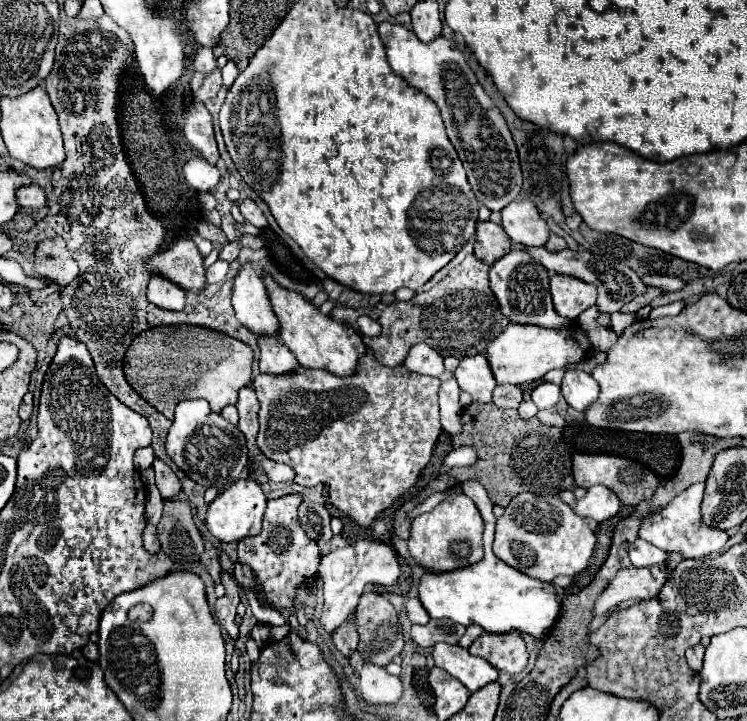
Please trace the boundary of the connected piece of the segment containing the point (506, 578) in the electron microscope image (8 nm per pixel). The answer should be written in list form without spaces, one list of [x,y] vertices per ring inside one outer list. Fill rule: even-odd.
[[[466,481],[466,495],[472,497],[484,522],[484,559],[478,561],[476,565],[458,569],[458,573],[452,571],[446,575],[430,575],[426,571],[422,575],[420,589],[418,589],[420,591],[418,597],[424,605],[424,609],[428,611],[428,615],[432,619],[444,617],[444,619],[452,619],[454,623],[464,625],[464,627],[480,625],[484,631],[496,633],[496,635],[518,631],[522,635],[534,637],[534,641],[546,641],[552,635],[556,621],[562,615],[562,599],[556,593],[556,587],[552,583],[532,579],[532,577],[512,569],[498,557],[494,557],[492,550],[496,526],[496,517],[492,515],[494,505],[488,499],[488,495],[480,483]]]

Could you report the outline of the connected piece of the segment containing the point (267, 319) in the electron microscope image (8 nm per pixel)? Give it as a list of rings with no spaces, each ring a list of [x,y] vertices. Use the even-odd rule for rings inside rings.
[[[250,263],[240,265],[234,277],[232,307],[238,321],[256,335],[274,335],[278,331],[278,319],[266,295],[262,277]]]

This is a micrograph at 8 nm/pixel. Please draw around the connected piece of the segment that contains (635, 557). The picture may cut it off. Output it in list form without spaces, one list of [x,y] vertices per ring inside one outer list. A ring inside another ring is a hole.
[[[642,539],[632,543],[628,553],[630,553],[630,561],[632,561],[634,567],[654,567],[654,565],[668,567],[670,565],[668,555],[662,549],[656,549],[654,545],[650,545]]]

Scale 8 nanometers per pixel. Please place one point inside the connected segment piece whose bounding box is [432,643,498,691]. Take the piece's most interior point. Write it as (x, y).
(473, 672)

